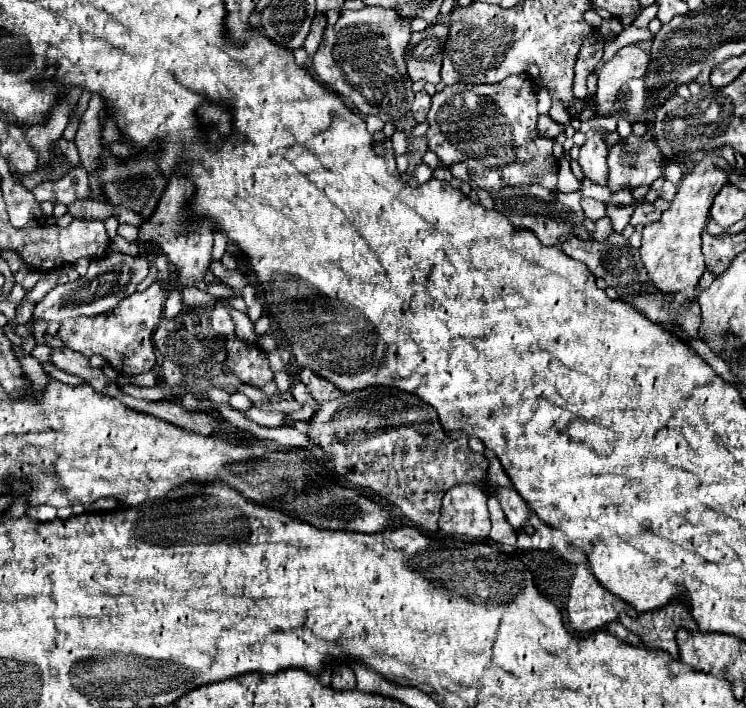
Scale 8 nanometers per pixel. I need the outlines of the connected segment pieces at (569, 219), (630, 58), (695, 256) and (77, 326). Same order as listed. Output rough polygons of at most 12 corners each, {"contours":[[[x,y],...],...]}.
{"contours":[[[505,187],[497,211],[543,245],[583,225],[577,191]],[[637,45],[597,63],[595,107],[609,117],[621,85],[647,75],[649,55]],[[693,163],[671,207],[643,227],[641,259],[665,293],[705,271],[701,233],[729,171]],[[161,283],[113,311],[69,319],[65,347],[131,377],[153,369]]]}

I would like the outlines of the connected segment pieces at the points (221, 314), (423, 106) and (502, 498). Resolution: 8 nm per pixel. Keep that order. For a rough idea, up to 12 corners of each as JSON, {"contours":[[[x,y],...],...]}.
{"contours":[[[223,305],[211,311],[211,327],[215,331],[231,331],[233,321]],[[425,91],[415,93],[413,119],[425,121],[431,95]],[[493,489],[507,521],[519,529],[529,507],[515,489]]]}

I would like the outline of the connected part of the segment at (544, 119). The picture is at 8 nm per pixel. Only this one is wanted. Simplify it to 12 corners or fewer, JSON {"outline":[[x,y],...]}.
{"outline":[[539,115],[537,131],[557,137],[565,127],[549,115]]}

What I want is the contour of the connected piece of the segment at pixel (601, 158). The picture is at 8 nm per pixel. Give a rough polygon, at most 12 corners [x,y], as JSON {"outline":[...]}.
{"outline":[[599,131],[579,151],[583,175],[607,185],[607,153]]}

